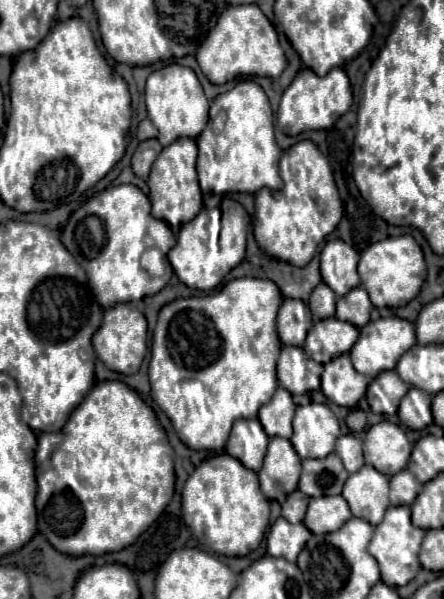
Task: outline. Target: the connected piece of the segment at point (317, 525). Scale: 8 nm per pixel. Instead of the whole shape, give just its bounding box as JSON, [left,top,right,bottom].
[303,496,353,534]

